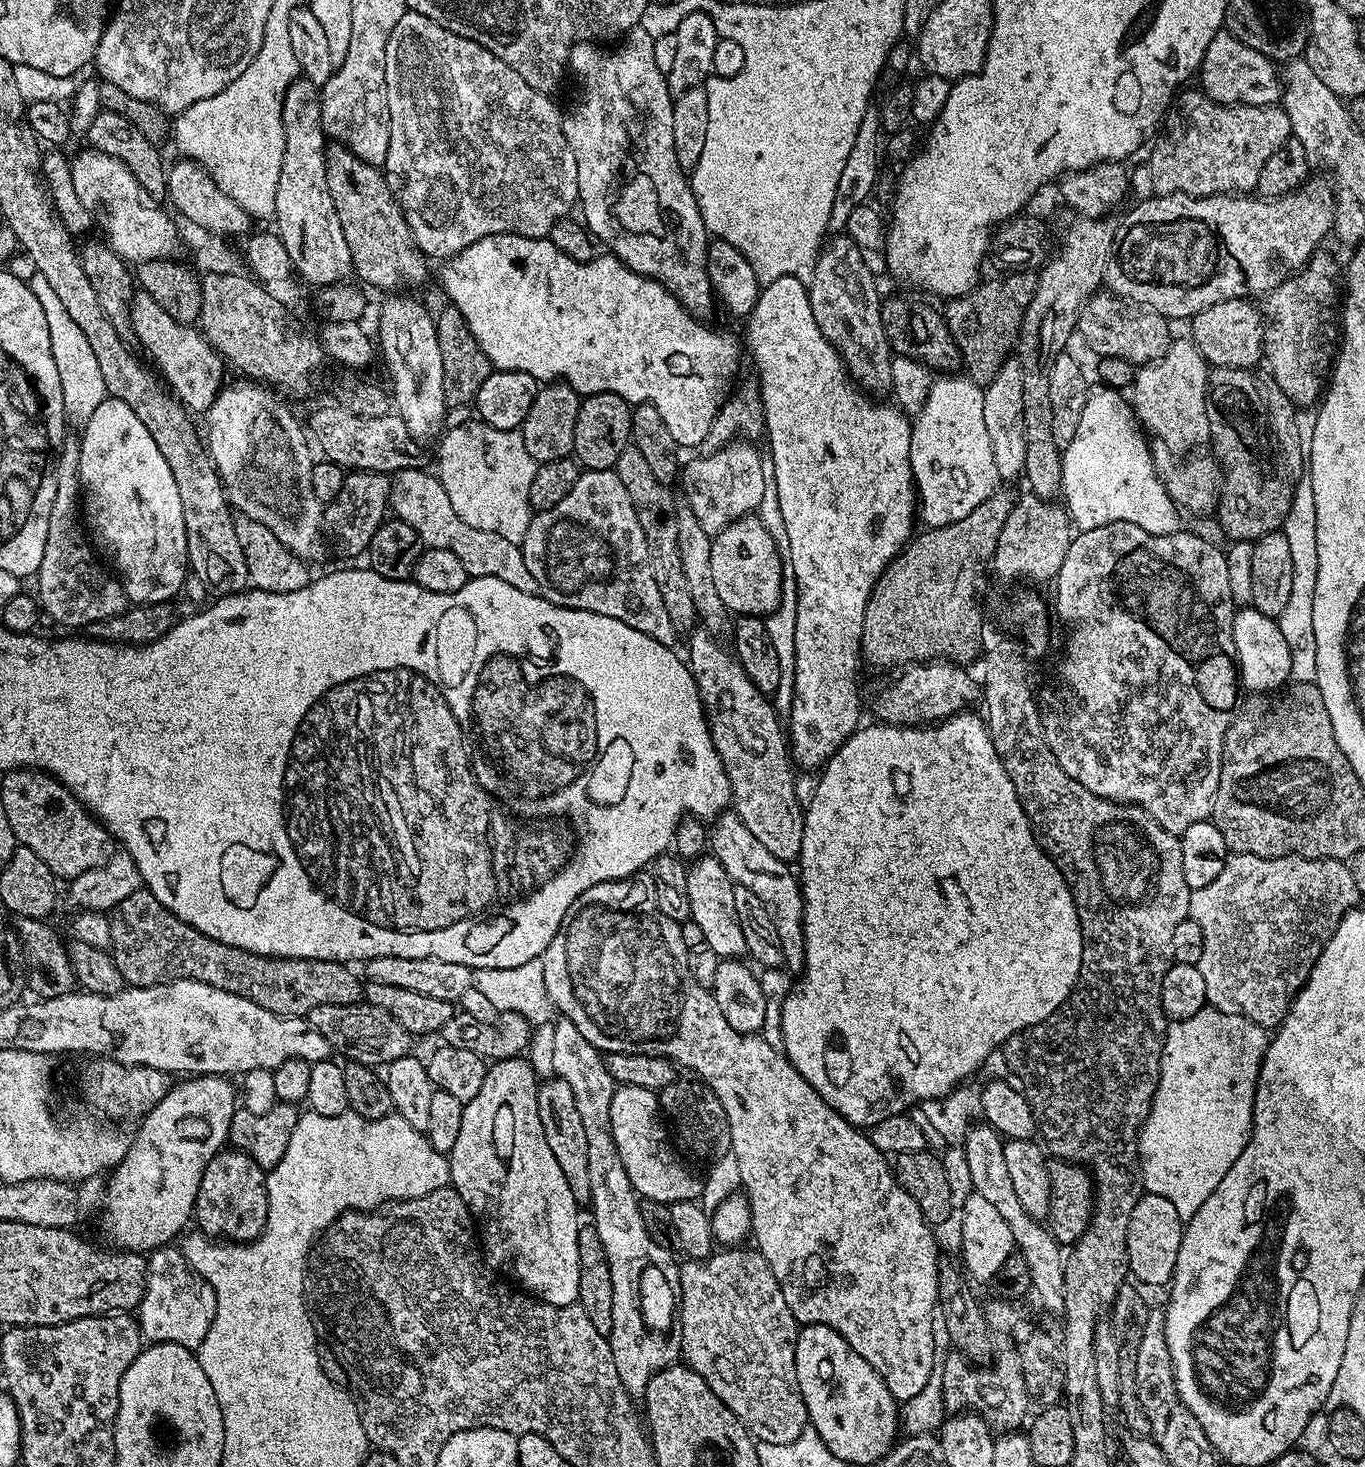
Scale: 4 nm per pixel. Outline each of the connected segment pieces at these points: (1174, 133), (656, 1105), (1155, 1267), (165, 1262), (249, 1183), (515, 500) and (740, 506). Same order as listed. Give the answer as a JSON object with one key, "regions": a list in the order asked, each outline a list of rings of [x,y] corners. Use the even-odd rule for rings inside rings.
{"regions":[[[[1200,90],[1183,92],[1173,99],[1162,131],[1151,145],[1153,193],[1162,196],[1175,192],[1184,192],[1187,196],[1251,193],[1258,182],[1258,174],[1262,174],[1262,166],[1266,166],[1266,158],[1270,158],[1270,154],[1274,154],[1274,150],[1292,136],[1290,120],[1284,109],[1273,105],[1218,104]]],[[[619,1085],[610,1105],[610,1128],[622,1165],[626,1168],[626,1174],[638,1197],[665,1206],[683,1200],[696,1202],[701,1199],[703,1179],[699,1175],[696,1177],[684,1165],[683,1158],[672,1149],[672,1144],[668,1141],[669,1129],[662,1119],[660,1097],[657,1093],[646,1090],[646,1086]]],[[[1143,1193],[1127,1224],[1127,1262],[1129,1275],[1143,1287],[1169,1285],[1181,1249],[1184,1222],[1162,1195]],[[1146,1285],[1146,1286],[1145,1286]]],[[[179,1247],[157,1248],[147,1257],[147,1262],[148,1284],[138,1305],[139,1331],[143,1339],[199,1349],[216,1317],[214,1290],[192,1271]]],[[[221,1150],[206,1166],[206,1174],[202,1174],[202,1186],[198,1186],[194,1220],[199,1231],[213,1238],[223,1238],[228,1242],[251,1242],[263,1232],[268,1225],[268,1178],[266,1170],[254,1162],[244,1152]]],[[[483,422],[475,423],[460,424],[452,429],[449,427],[443,433],[439,441],[439,444],[441,443],[440,472],[438,471],[440,485],[444,487],[450,498],[450,506],[454,506],[454,514],[458,514],[458,518],[462,518],[466,526],[474,526],[478,530],[498,534],[506,538],[506,542],[523,545],[526,530],[534,515],[530,500],[530,486],[536,477],[537,462],[534,458],[530,458],[530,454],[526,454],[526,442],[519,431],[498,430]]],[[[744,440],[724,445],[708,456],[694,458],[681,467],[680,483],[686,496],[686,506],[692,509],[698,524],[711,536],[715,536],[728,524],[747,516],[760,507],[768,474],[765,461],[757,450]]]]}

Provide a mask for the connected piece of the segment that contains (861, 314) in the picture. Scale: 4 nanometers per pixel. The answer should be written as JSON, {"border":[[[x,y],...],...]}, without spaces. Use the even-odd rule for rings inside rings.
{"border":[[[846,234],[829,239],[817,255],[808,281],[811,314],[822,336],[834,346],[848,375],[870,394],[891,389],[892,351],[885,338],[880,316],[881,296],[876,290],[876,276],[863,262],[858,246]]]}

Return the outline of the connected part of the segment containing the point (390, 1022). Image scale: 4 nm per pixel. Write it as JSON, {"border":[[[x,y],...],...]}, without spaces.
{"border":[[[367,1002],[318,1006],[310,1013],[310,1021],[337,1053],[345,1052],[357,1064],[387,1066],[413,1051],[414,1037],[404,1029],[402,1022]]]}

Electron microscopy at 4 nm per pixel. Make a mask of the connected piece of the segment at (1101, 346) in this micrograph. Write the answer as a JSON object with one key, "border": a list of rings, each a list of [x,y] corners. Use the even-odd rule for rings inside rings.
{"border":[[[1107,291],[1095,293],[1079,305],[1074,321],[1080,336],[1096,351],[1097,357],[1117,356],[1133,366],[1151,364],[1163,356],[1170,343],[1169,321],[1151,309],[1117,298]]]}

